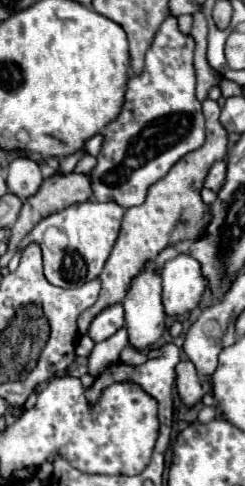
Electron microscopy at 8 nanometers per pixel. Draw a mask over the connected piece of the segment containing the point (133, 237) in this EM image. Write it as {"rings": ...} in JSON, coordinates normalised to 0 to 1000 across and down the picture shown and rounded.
{"rings":[[[837,206],[829,210],[829,235],[845,247],[845,288],[820,305],[755,317],[690,354],[673,366],[657,366],[649,374],[633,374],[608,387],[608,399],[592,407],[592,416],[576,424],[527,428],[510,436],[502,461],[494,461],[494,477],[486,490],[453,514],[445,535],[429,539],[429,551],[412,560],[412,601],[404,601],[404,617],[355,634],[322,658],[314,658],[314,683],[322,687],[355,687],[363,667],[380,663],[380,654],[429,638],[437,630],[486,626],[510,613],[510,597],[527,593],[535,576],[584,556],[584,547],[608,535],[633,535],[641,523],[682,506],[682,502],[714,502],[731,494],[755,490],[796,490],[796,481],[820,469],[820,457],[837,449],[845,424],[820,416],[820,387],[829,387],[829,370],[853,354],[853,346],[910,329],[927,317],[927,267],[902,259],[894,251],[894,235],[902,222],[886,218],[878,206]]]}

